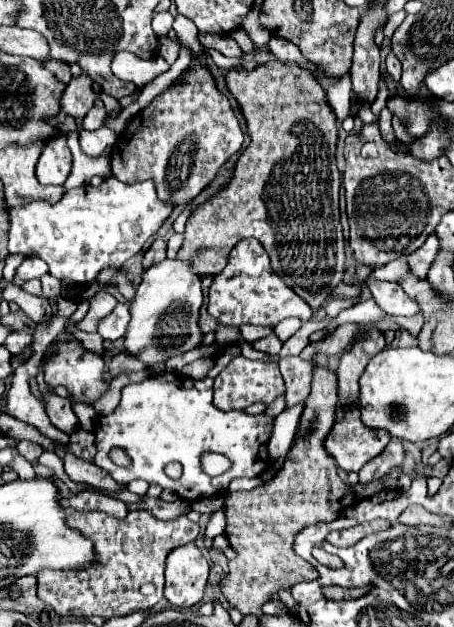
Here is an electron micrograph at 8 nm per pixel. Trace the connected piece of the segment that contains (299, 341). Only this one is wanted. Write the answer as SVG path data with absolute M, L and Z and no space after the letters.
M321 319L321 321L309 321L305 323L289 341L283 343L283 349L279 353L279 357L287 357L287 355L299 355L307 343L309 343L309 335L313 331L319 331L319 329L325 329L325 325L329 323L329 319Z

